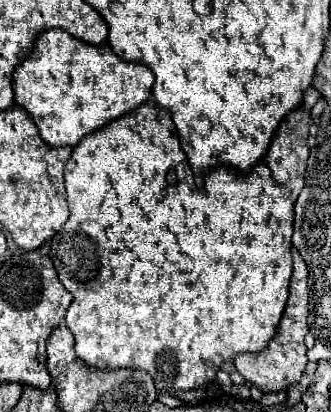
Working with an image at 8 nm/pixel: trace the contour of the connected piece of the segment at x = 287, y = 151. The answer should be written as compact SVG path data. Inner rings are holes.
M154 102L142 104L136 112L124 114L122 118L106 124L104 128L84 136L76 144L70 160L64 166L70 218L62 226L62 230L52 238L50 258L54 262L62 286L72 294L72 304L66 312L64 322L76 338L78 358L84 364L94 366L98 370L110 370L110 368L146 370L152 376L158 392L174 396L178 392L196 390L200 386L214 382L216 372L224 362L232 362L234 356L238 354L262 352L262 348L266 348L270 344L270 338L276 334L278 322L284 314L284 306L288 300L290 276L292 276L292 220L294 220L294 202L302 190L304 176L306 176L306 160L308 160L306 138L308 138L310 114L304 108L292 110L278 126L268 152L258 160L258 164L252 168L250 174L244 174L234 168L230 170L228 166L220 166L208 172L208 184L204 184L204 188L198 188L194 184L194 176L186 160L186 154L180 148L178 132L170 114L164 108L150 106L150 104Z

